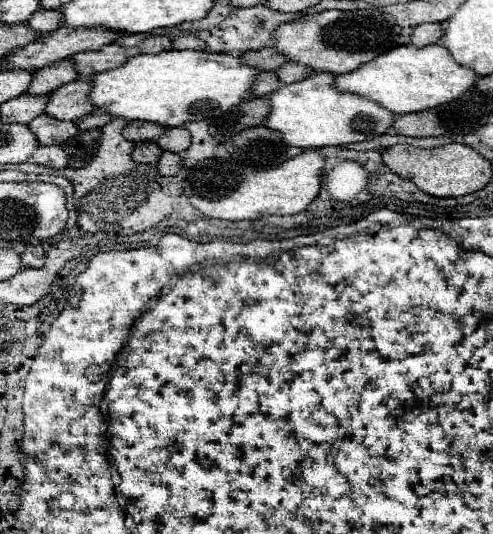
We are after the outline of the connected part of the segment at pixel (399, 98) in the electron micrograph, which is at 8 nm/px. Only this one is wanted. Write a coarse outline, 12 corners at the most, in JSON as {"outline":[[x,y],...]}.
{"outline":[[401,45],[335,87],[403,115],[475,81],[443,45]]}

